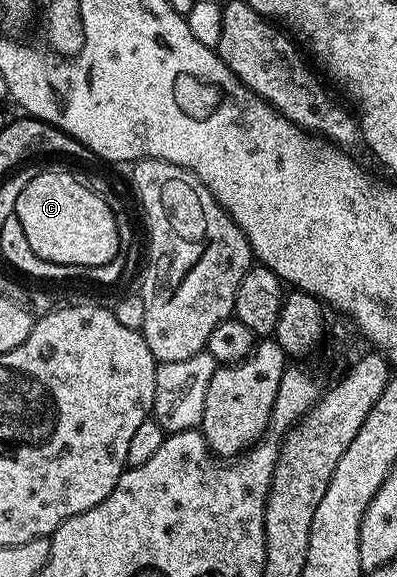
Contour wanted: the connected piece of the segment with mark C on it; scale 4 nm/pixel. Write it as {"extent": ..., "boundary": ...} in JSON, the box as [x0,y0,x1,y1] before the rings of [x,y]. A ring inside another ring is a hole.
{"extent":[16,171,118,266],"boundary":[[[68,171],[33,174],[30,185],[18,196],[16,216],[22,221],[22,233],[26,233],[30,249],[34,249],[38,257],[73,265],[98,266],[110,262],[118,253],[118,229],[110,205],[99,190],[91,191]]]}

